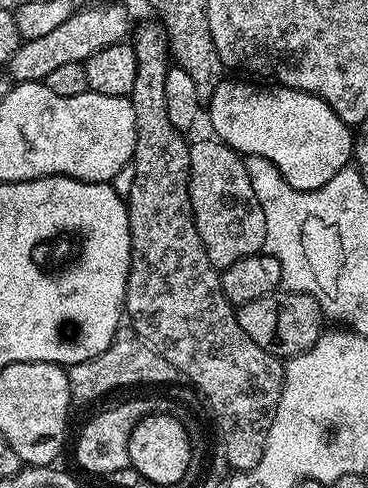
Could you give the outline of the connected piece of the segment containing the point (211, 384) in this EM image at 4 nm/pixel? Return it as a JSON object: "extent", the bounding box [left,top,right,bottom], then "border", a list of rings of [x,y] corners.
{"extent":[125,20,285,471],"border":[[[156,20],[149,21],[146,25],[141,25],[132,30],[131,44],[135,51],[135,59],[139,67],[135,70],[135,87],[131,87],[129,92],[129,106],[135,111],[135,127],[137,128],[137,138],[135,139],[135,151],[131,164],[135,167],[135,179],[127,198],[129,206],[129,226],[131,227],[131,267],[129,268],[129,279],[127,281],[127,295],[125,296],[125,313],[127,321],[131,324],[132,332],[138,337],[142,337],[148,345],[152,345],[157,352],[161,353],[166,359],[177,368],[178,374],[182,378],[186,377],[199,392],[205,396],[205,401],[209,404],[209,409],[213,412],[213,421],[217,424],[217,433],[221,436],[221,449],[225,452],[225,461],[233,471],[244,471],[255,467],[265,450],[267,435],[271,431],[271,423],[275,419],[275,411],[279,407],[279,395],[283,391],[283,379],[285,378],[285,366],[282,358],[268,353],[266,349],[261,349],[259,343],[251,340],[251,335],[239,327],[239,319],[235,312],[235,307],[223,295],[223,283],[221,274],[216,265],[211,263],[207,251],[203,247],[203,239],[199,239],[199,231],[195,227],[193,218],[193,207],[191,205],[191,195],[189,194],[189,147],[190,142],[186,134],[179,132],[175,123],[171,123],[171,115],[167,115],[167,95],[163,92],[167,88],[167,71],[171,67],[171,54],[169,52],[169,34],[163,24]]]}

